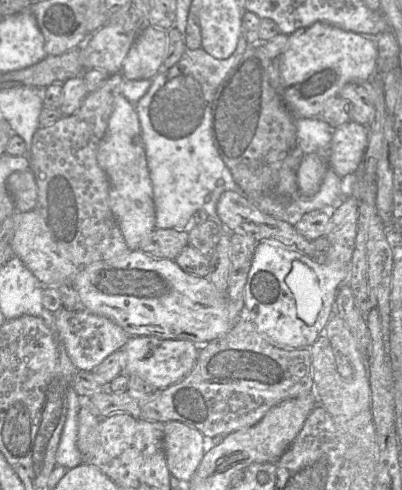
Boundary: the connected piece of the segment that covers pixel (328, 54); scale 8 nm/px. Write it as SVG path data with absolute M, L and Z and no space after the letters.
M321 21L289 34L287 46L279 56L283 101L293 117L320 117L326 102L338 96L346 83L370 80L377 72L378 50L372 40Z

